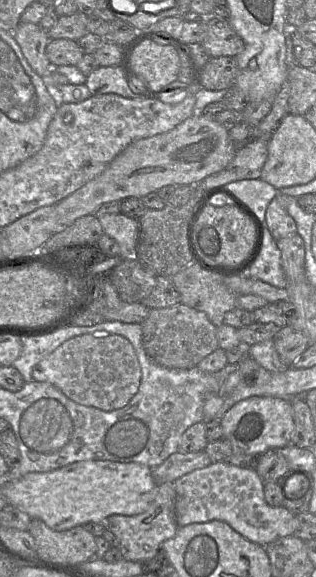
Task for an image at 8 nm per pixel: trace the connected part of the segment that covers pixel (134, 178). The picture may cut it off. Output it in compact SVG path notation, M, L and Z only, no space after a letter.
M198 112L166 133L132 142L101 174L55 204L57 230L82 216L95 214L104 203L128 197L142 199L167 185L193 186L223 170L237 151L228 131L214 117L204 117Z

